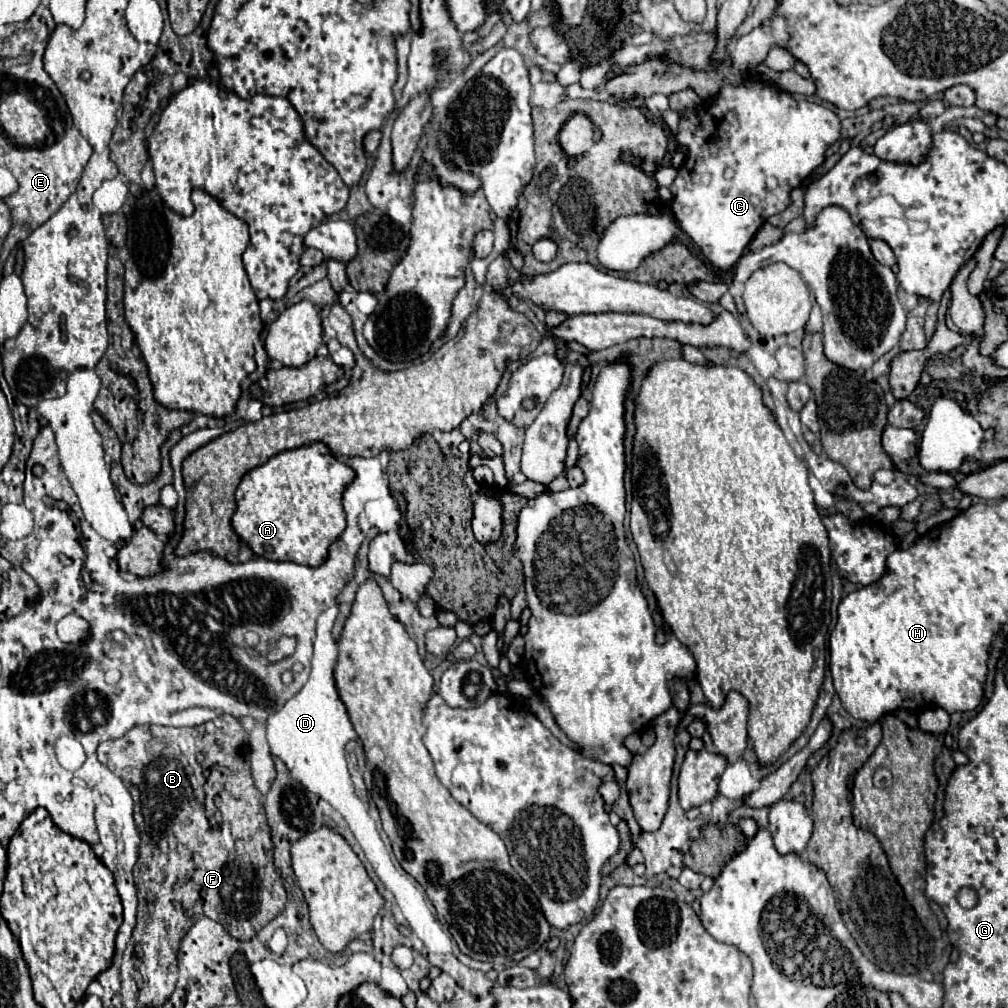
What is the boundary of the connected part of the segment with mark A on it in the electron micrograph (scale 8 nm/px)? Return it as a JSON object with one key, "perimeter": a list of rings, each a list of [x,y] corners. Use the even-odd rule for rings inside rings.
{"perimeter":[[[315,442],[295,450],[287,450],[269,458],[263,466],[247,472],[237,488],[237,510],[233,514],[233,530],[251,546],[251,550],[267,560],[289,560],[305,566],[319,566],[327,560],[329,546],[345,530],[343,492],[353,482],[355,472],[341,460],[337,460],[329,446]]]}

